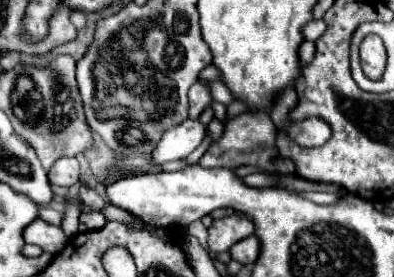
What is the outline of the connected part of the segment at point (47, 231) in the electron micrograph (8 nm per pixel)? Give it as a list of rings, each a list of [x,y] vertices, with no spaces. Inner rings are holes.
[[[40,218],[31,224],[31,228],[23,230],[23,238],[27,238],[27,244],[35,244],[43,252],[52,255],[59,254],[69,241],[60,226],[49,224]]]

